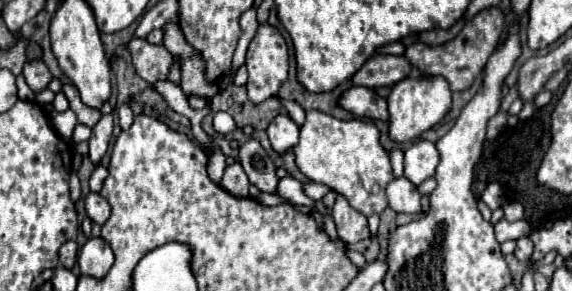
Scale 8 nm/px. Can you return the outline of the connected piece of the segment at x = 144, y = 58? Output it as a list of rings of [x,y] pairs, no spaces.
[[[133,38],[129,42],[129,51],[135,72],[147,80],[149,84],[157,80],[165,80],[173,62],[173,54],[165,50],[165,46],[149,44],[143,38]]]

